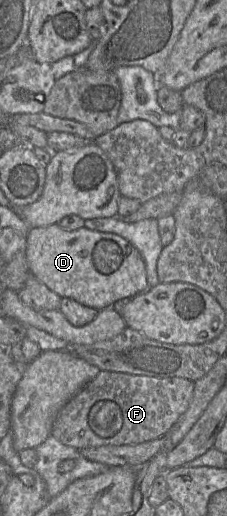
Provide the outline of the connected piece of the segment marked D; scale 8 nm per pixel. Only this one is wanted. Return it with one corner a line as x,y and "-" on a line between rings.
58,224
30,228
26,259
30,274
51,291
98,311
113,308
116,301
133,297
148,286
141,254
130,242
113,233
85,227
65,230

